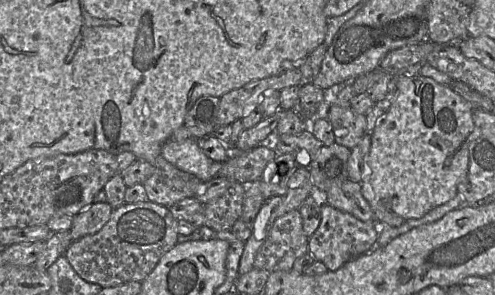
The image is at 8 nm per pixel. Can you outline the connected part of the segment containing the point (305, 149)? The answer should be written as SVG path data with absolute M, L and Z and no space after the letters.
M310 130L297 135L280 135L274 131L261 142L260 146L272 149L277 156L290 154L298 167L308 168L323 143Z

